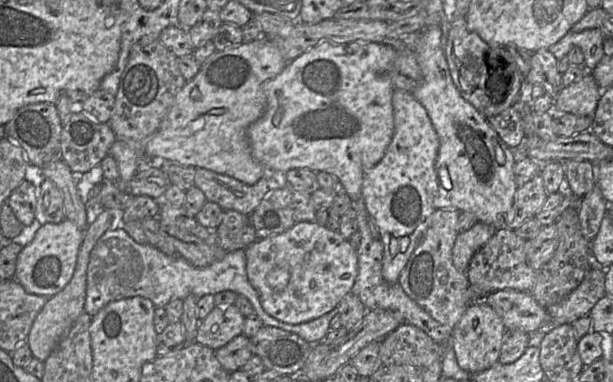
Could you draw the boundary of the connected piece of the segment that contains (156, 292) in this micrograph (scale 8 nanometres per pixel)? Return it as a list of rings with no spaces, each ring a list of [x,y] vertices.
[[[123,228],[106,231],[90,253],[84,311],[92,317],[108,303],[134,296],[151,300],[155,307],[165,307],[170,301],[184,300],[190,294],[200,298],[225,290],[246,297],[265,326],[295,333],[312,345],[325,339],[332,318],[339,314],[337,306],[329,313],[308,322],[289,324],[279,321],[263,309],[257,291],[248,280],[245,249],[227,252],[220,260],[205,267],[196,267],[182,256],[168,256],[149,243],[136,243]]]

